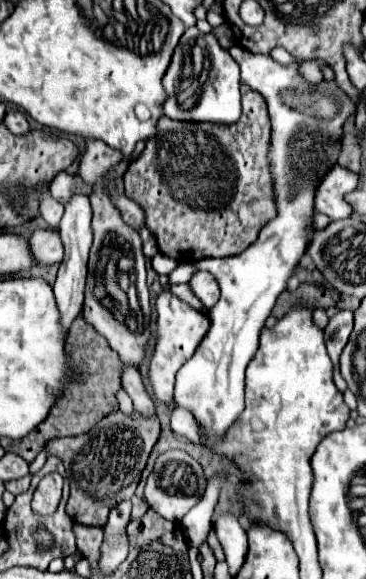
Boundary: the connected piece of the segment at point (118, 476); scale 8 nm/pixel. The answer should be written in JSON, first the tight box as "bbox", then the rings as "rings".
{"bbox":[45,411,159,527],"rings":[[[113,411],[113,415],[107,415],[89,435],[79,435],[71,441],[59,441],[51,439],[45,445],[47,455],[55,455],[63,461],[67,477],[71,481],[71,495],[67,501],[67,515],[81,525],[91,527],[103,527],[107,523],[109,511],[123,499],[131,499],[139,479],[141,471],[145,469],[145,463],[159,441],[159,419],[145,419],[137,413],[133,417]]]}

